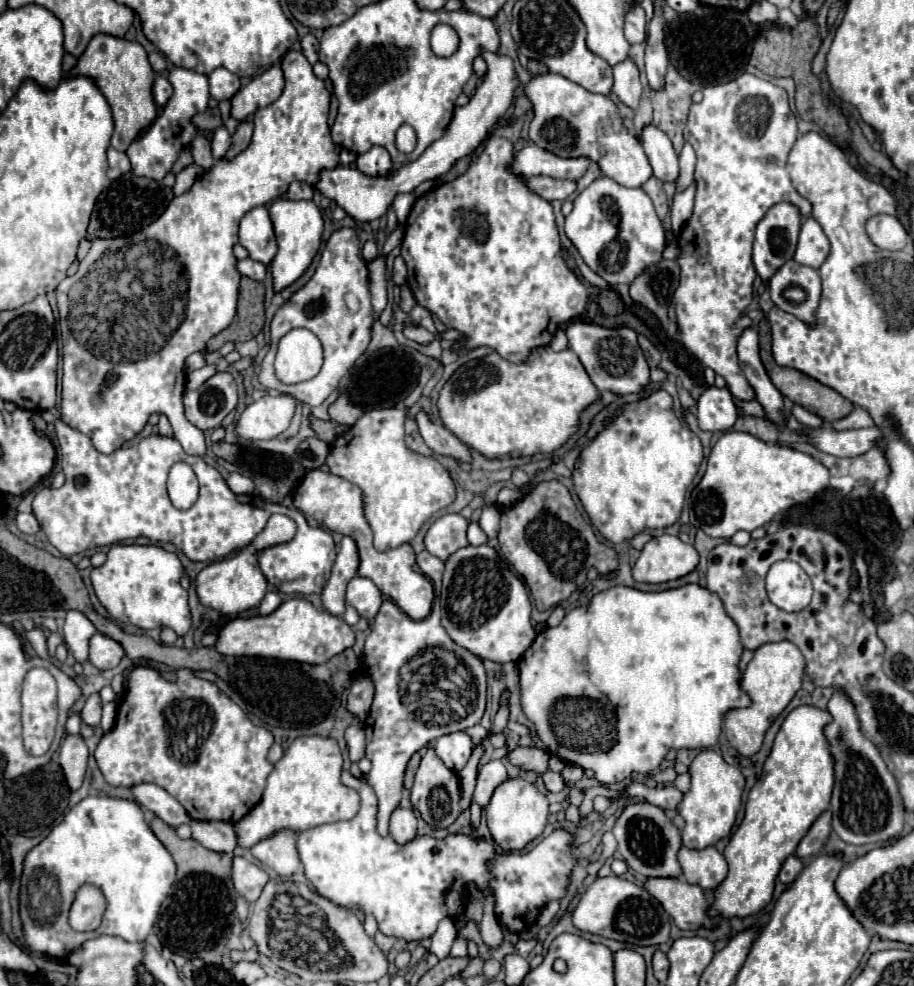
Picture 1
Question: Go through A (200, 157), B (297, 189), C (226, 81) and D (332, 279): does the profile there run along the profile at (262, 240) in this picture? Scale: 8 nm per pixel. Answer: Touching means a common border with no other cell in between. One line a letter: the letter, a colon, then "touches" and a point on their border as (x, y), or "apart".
A: apart
B: apart
C: apart
D: apart

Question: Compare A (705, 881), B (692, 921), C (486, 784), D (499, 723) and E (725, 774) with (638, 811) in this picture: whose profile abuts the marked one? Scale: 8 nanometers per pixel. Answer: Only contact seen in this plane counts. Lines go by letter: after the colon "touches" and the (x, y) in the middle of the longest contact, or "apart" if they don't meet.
A: touches (679, 861)
B: touches (662, 876)
C: apart
D: apart
E: touches (681, 837)

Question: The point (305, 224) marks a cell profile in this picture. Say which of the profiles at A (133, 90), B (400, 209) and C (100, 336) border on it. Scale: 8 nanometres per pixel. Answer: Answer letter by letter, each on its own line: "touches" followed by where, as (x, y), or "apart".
A: apart
B: apart
C: touches (274, 200)

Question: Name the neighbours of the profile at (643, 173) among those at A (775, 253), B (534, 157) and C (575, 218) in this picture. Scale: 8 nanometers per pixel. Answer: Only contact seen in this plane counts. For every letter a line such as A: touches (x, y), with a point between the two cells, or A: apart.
A: apart
B: touches (557, 155)
C: touches (619, 182)

